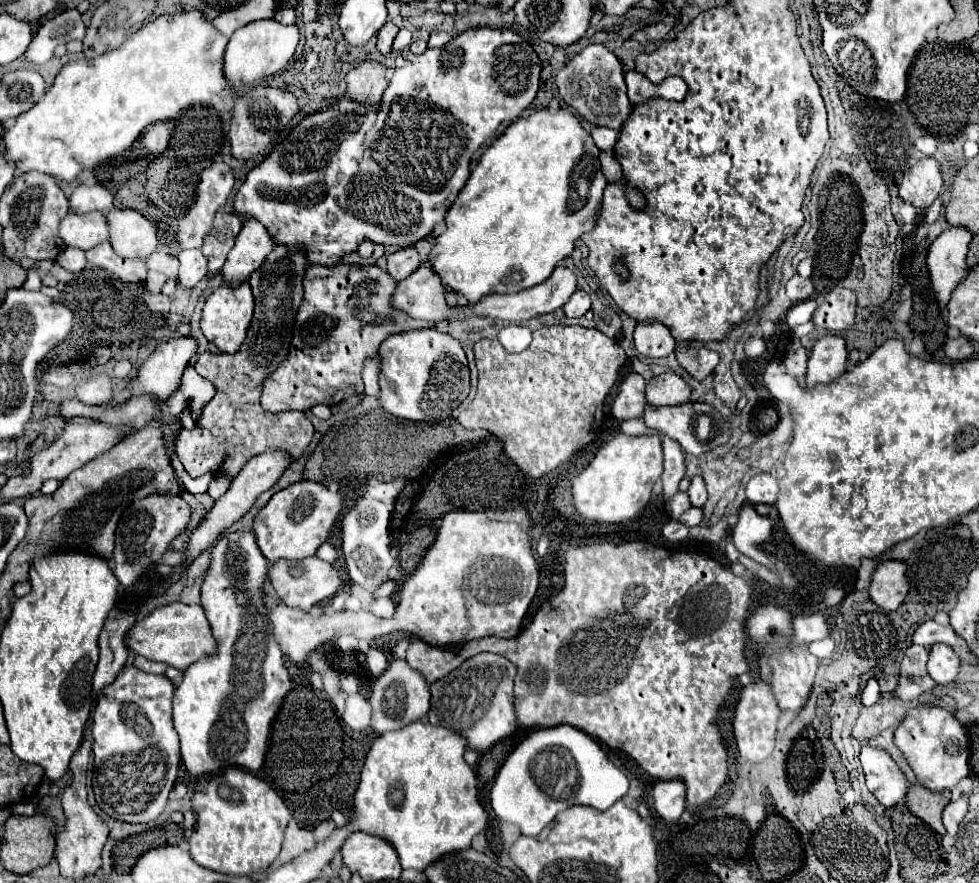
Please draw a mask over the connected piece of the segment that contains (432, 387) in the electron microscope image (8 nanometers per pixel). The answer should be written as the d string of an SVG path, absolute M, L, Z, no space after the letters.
M436 327L430 329L418 329L418 331L406 331L398 335L390 335L378 349L380 357L380 405L386 413L410 419L410 421L426 421L426 423L438 423L450 417L450 411L454 411L470 391L470 369L466 361L466 353L458 339L454 339L450 333L442 333Z

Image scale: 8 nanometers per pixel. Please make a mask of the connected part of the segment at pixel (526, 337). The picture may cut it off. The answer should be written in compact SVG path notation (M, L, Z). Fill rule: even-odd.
M506 325L498 333L498 341L510 353L524 351L532 341L532 331L526 325Z

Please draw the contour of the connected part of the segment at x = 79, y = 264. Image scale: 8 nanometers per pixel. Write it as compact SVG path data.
M66 247L66 249L56 257L56 261L58 261L64 269L68 269L68 271L72 271L72 273L80 273L80 271L84 271L84 267L86 267L84 251L82 251L82 249L76 249L76 247Z

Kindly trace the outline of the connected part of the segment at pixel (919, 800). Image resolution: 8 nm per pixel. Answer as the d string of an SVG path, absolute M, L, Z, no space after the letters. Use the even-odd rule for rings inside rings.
M914 783L914 785L910 785L908 787L908 793L906 793L906 805L908 805L908 809L916 815L916 817L920 817L922 821L926 821L928 825L930 825L930 819L926 819L926 817L942 817L942 811L944 811L944 807L948 805L948 801L950 801L951 789L954 787L950 787L948 791L942 791L942 793L934 793L934 791L928 791L926 787L922 787L922 785L918 785L918 783Z

